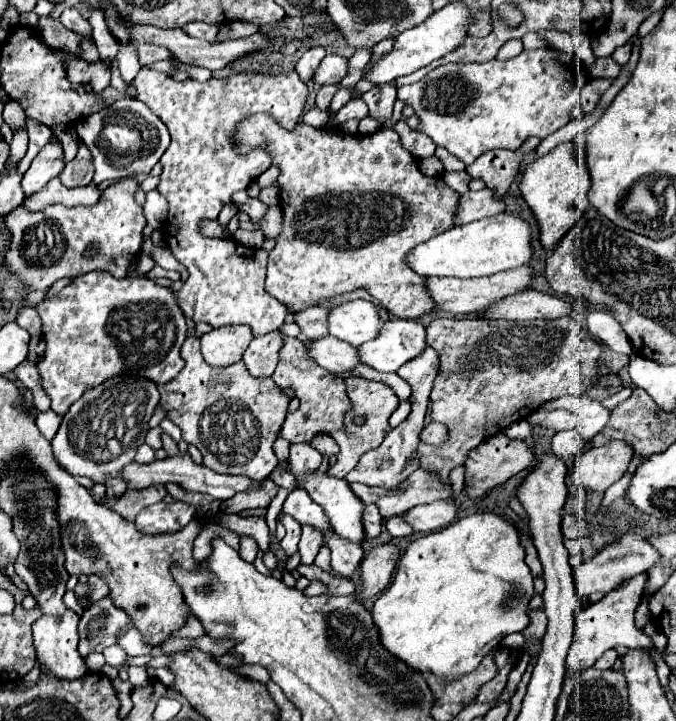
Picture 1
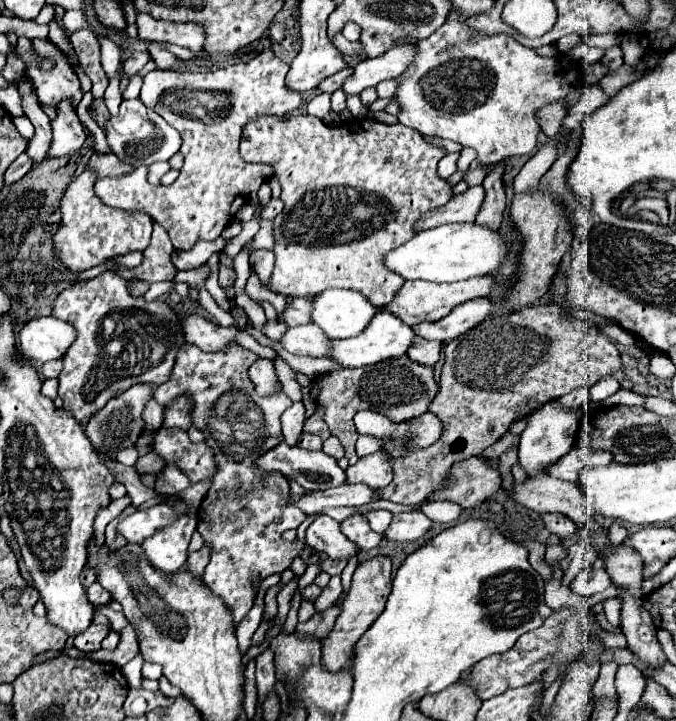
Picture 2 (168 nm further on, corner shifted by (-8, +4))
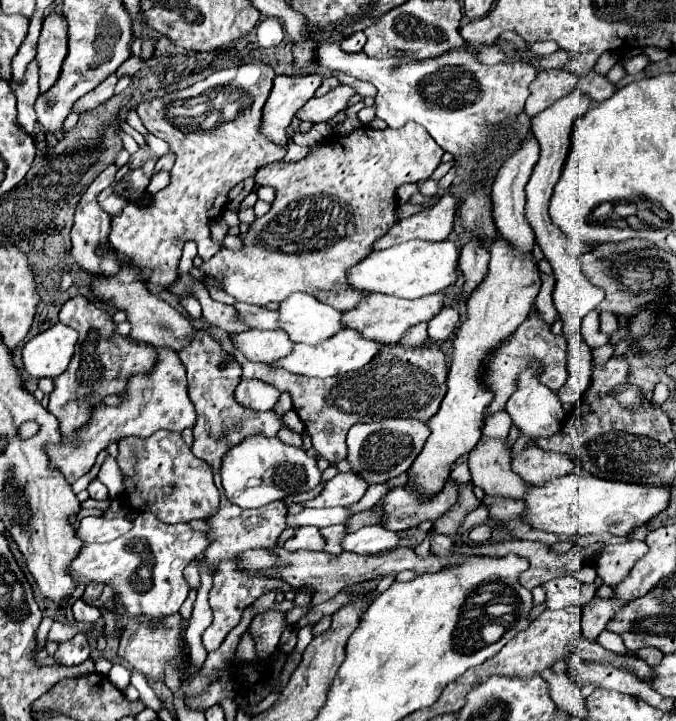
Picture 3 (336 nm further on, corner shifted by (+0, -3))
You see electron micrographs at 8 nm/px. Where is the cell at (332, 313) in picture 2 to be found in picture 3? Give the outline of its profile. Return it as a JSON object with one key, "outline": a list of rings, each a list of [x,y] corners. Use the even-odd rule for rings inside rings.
{"outline":[[[308,294],[288,296],[278,312],[280,330],[284,330],[296,344],[320,344],[342,330],[340,312]]]}

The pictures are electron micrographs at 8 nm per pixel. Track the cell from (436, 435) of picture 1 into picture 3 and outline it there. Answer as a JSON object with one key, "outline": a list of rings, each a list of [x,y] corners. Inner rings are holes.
{"outline":[[[392,418],[370,424],[354,424],[346,436],[346,460],[350,462],[350,472],[362,476],[362,480],[366,480],[368,484],[386,484],[392,478],[404,474],[412,466],[412,460],[420,454],[428,434],[428,426],[420,420]]]}

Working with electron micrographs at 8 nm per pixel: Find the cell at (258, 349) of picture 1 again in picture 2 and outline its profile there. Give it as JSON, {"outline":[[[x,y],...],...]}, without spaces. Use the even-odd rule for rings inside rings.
{"outline":[[[262,357],[256,359],[248,373],[250,373],[250,379],[254,381],[256,391],[260,395],[268,395],[268,393],[276,391],[278,385],[280,385],[278,383],[278,377],[274,373],[274,363],[270,359],[262,359]]]}

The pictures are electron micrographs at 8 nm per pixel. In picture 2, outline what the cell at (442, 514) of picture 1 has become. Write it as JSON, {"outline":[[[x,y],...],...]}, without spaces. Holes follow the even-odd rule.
{"outline":[[[408,511],[394,515],[392,525],[384,533],[392,541],[416,541],[428,533],[428,529],[434,525],[430,517],[426,517],[422,511]]]}

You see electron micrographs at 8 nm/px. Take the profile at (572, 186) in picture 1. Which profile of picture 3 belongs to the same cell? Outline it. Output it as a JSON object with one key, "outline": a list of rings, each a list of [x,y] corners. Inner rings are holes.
{"outline":[[[498,238],[490,246],[490,256],[488,276],[468,300],[466,320],[462,322],[454,338],[446,398],[442,400],[438,414],[428,422],[430,436],[408,470],[410,480],[406,482],[406,488],[418,488],[418,494],[422,496],[432,496],[434,492],[438,492],[438,488],[446,484],[454,462],[460,456],[468,454],[482,438],[484,412],[494,400],[492,390],[482,382],[486,362],[498,350],[498,344],[512,336],[516,328],[528,318],[532,302],[542,284],[532,254],[520,254],[504,238]]]}

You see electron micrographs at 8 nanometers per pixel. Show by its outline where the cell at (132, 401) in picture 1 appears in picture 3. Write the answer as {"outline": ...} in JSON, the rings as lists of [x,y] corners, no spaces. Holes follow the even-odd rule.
{"outline":[[[92,480],[90,484],[88,484],[88,493],[90,498],[95,500],[106,500],[109,497],[108,488],[104,486],[104,484],[100,484],[98,480]]]}

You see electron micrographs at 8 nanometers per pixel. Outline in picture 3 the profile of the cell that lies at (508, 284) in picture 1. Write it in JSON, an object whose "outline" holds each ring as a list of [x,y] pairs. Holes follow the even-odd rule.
{"outline":[[[442,292],[422,296],[416,300],[404,300],[404,298],[394,298],[384,294],[368,294],[354,308],[342,312],[342,322],[344,322],[344,328],[356,330],[360,336],[366,336],[366,340],[370,338],[382,344],[396,344],[400,342],[400,338],[410,326],[432,320],[440,310],[442,310]]]}

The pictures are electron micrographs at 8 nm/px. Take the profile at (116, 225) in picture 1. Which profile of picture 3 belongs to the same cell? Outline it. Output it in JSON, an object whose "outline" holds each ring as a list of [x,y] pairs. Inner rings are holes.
{"outline":[[[108,166],[104,172],[98,174],[98,178],[88,186],[88,190],[84,192],[78,208],[76,208],[76,214],[74,214],[74,226],[72,226],[72,256],[74,260],[78,262],[78,266],[90,274],[116,274],[120,270],[120,262],[114,258],[114,256],[98,256],[96,254],[96,248],[100,244],[110,244],[108,242],[108,234],[110,234],[110,220],[112,216],[100,208],[98,204],[98,194],[110,186],[114,182],[114,176],[116,176],[116,166]]]}

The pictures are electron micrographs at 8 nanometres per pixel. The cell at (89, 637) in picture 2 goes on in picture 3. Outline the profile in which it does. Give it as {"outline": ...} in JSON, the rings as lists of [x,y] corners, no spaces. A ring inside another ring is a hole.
{"outline":[[[76,634],[74,638],[62,642],[54,654],[54,660],[62,666],[76,666],[88,660],[90,656],[90,646],[84,634]]]}

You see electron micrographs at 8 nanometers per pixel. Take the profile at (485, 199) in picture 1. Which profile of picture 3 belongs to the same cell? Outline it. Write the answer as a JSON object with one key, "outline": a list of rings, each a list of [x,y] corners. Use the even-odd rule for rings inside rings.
{"outline":[[[452,194],[442,196],[436,206],[394,224],[382,240],[374,242],[374,248],[384,250],[406,240],[446,240],[458,218],[458,202]]]}

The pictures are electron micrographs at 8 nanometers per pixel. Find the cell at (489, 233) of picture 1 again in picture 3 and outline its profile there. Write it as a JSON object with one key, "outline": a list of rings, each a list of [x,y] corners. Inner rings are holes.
{"outline":[[[410,240],[396,244],[392,248],[372,252],[366,260],[354,264],[350,272],[346,272],[346,282],[350,288],[360,292],[378,292],[398,298],[420,298],[426,294],[434,294],[454,284],[458,276],[458,250],[450,240],[442,242],[426,242],[426,240]]]}

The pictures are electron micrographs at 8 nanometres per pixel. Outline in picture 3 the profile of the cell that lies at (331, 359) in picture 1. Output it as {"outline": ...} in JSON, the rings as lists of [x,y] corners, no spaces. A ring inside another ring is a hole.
{"outline":[[[244,330],[234,334],[234,346],[254,362],[280,360],[292,350],[292,342],[282,330]]]}

